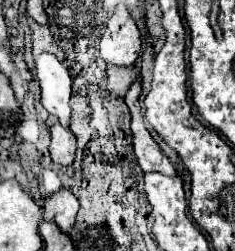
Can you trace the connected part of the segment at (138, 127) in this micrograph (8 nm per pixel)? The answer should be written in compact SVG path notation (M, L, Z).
M134 82L134 86L126 94L126 106L132 114L132 134L134 134L134 154L138 158L138 164L144 172L160 172L166 176L176 176L174 166L164 156L160 146L154 142L150 132L146 130L142 108L140 108L140 82Z

